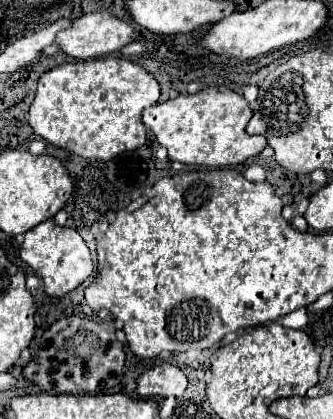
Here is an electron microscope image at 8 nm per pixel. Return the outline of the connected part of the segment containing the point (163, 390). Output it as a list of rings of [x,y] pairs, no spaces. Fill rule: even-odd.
[[[158,364],[142,372],[136,384],[138,384],[136,392],[142,398],[154,398],[154,396],[166,398],[166,396],[180,396],[188,386],[188,378],[178,366]]]

